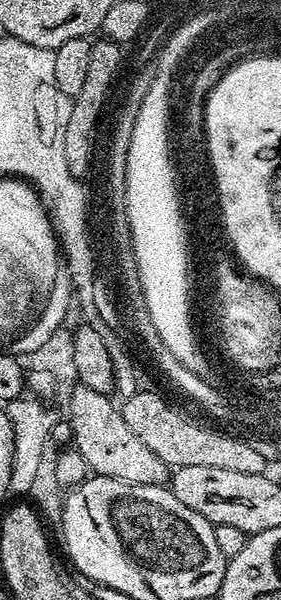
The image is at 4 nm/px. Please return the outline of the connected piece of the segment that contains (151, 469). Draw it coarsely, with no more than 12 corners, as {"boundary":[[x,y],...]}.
{"boundary":[[95,389],[68,396],[90,472],[162,485],[171,468]]}

